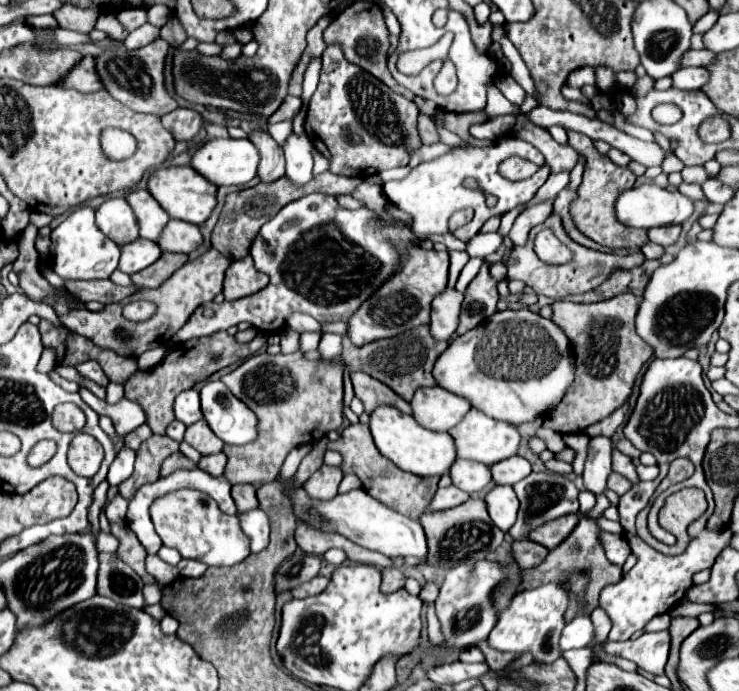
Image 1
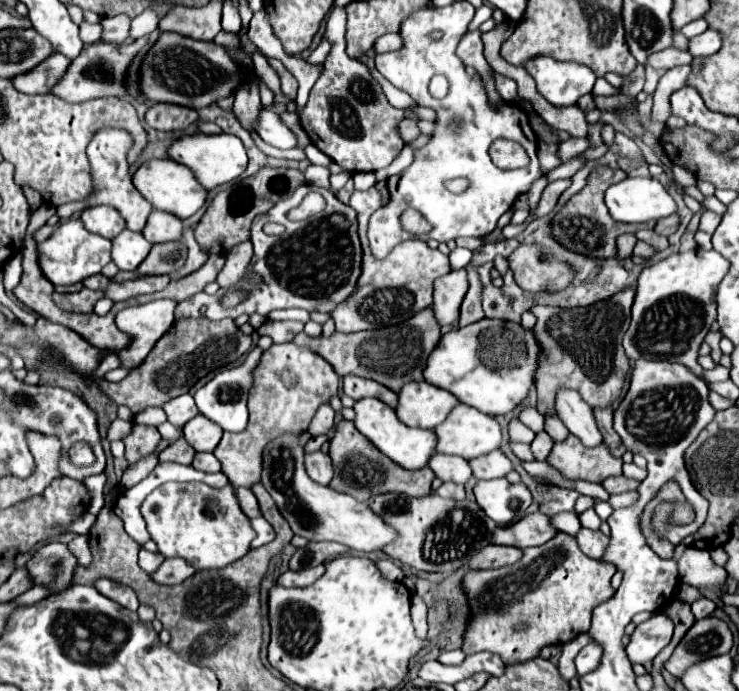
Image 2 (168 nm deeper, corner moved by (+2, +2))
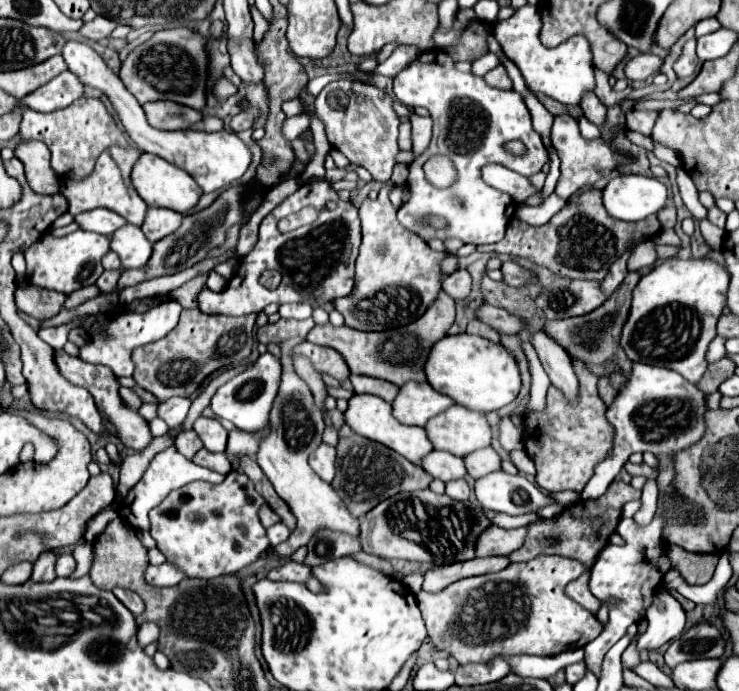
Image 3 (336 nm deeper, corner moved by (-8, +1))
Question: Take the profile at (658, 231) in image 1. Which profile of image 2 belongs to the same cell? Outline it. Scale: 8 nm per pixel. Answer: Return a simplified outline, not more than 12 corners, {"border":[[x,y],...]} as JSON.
{"border":[[674,213],[656,223],[658,235],[670,237],[680,225],[680,217]]}

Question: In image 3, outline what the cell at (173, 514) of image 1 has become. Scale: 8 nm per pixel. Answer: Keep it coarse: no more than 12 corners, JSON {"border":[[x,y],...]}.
{"border":[[240,470],[150,512],[186,578],[234,574],[270,548],[264,498]]}

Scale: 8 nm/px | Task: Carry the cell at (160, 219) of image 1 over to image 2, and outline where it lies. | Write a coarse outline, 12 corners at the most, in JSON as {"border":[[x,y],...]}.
{"border":[[100,129],[88,145],[96,191],[57,207],[60,221],[88,205],[120,211],[142,231],[152,205],[132,185],[126,129]]}

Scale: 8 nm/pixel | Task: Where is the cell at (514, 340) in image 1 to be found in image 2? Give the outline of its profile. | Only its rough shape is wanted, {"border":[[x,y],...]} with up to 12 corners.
{"border":[[484,317],[442,337],[424,379],[506,415],[536,383],[534,329]]}

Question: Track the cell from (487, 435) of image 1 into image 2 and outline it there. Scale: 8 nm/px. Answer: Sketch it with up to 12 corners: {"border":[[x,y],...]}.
{"border":[[454,407],[434,433],[438,453],[468,461],[500,449],[500,423]]}

